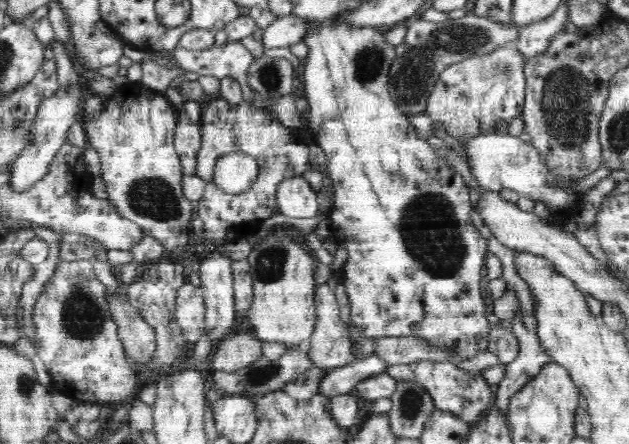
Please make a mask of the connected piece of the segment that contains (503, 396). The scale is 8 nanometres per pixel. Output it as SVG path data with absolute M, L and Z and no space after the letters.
M519 312L509 322L509 327L519 340L520 347L513 362L503 365L505 374L498 384L495 405L501 409L503 415L508 412L510 398L519 392L545 364L552 362L551 357L542 350L536 331L527 330L522 318Z

